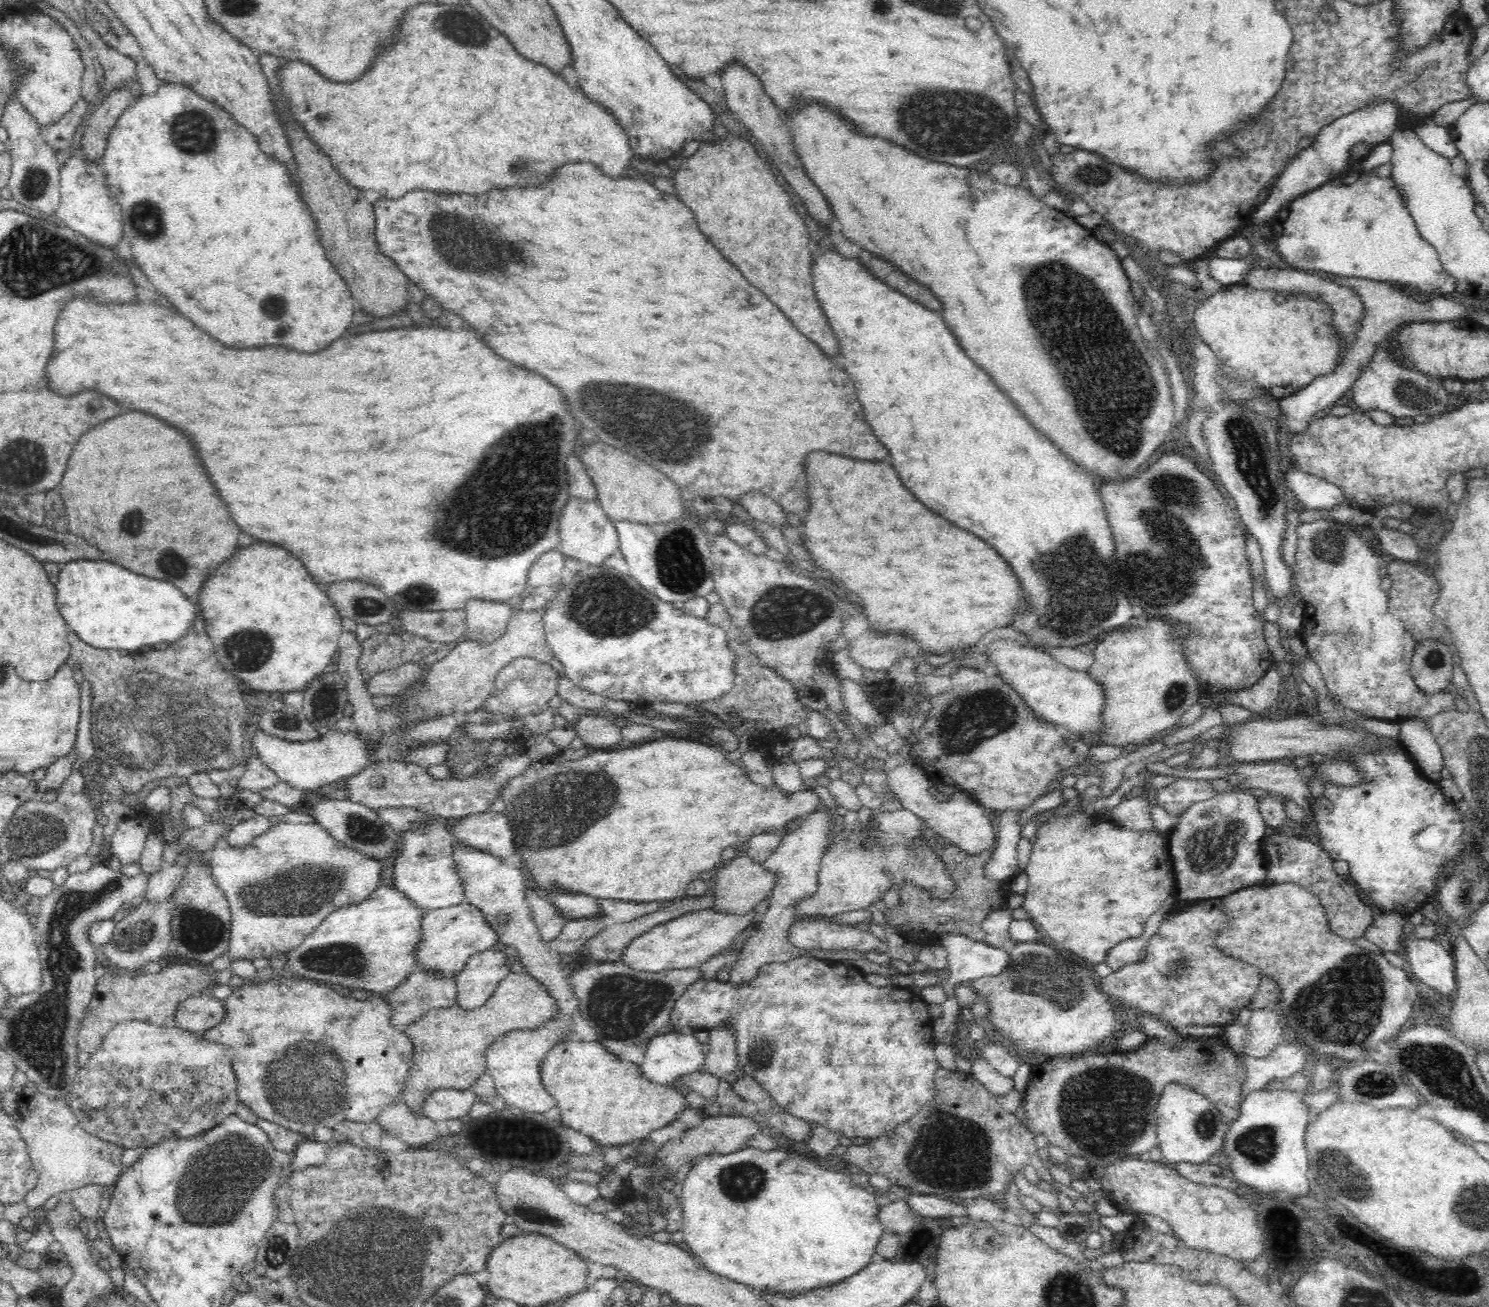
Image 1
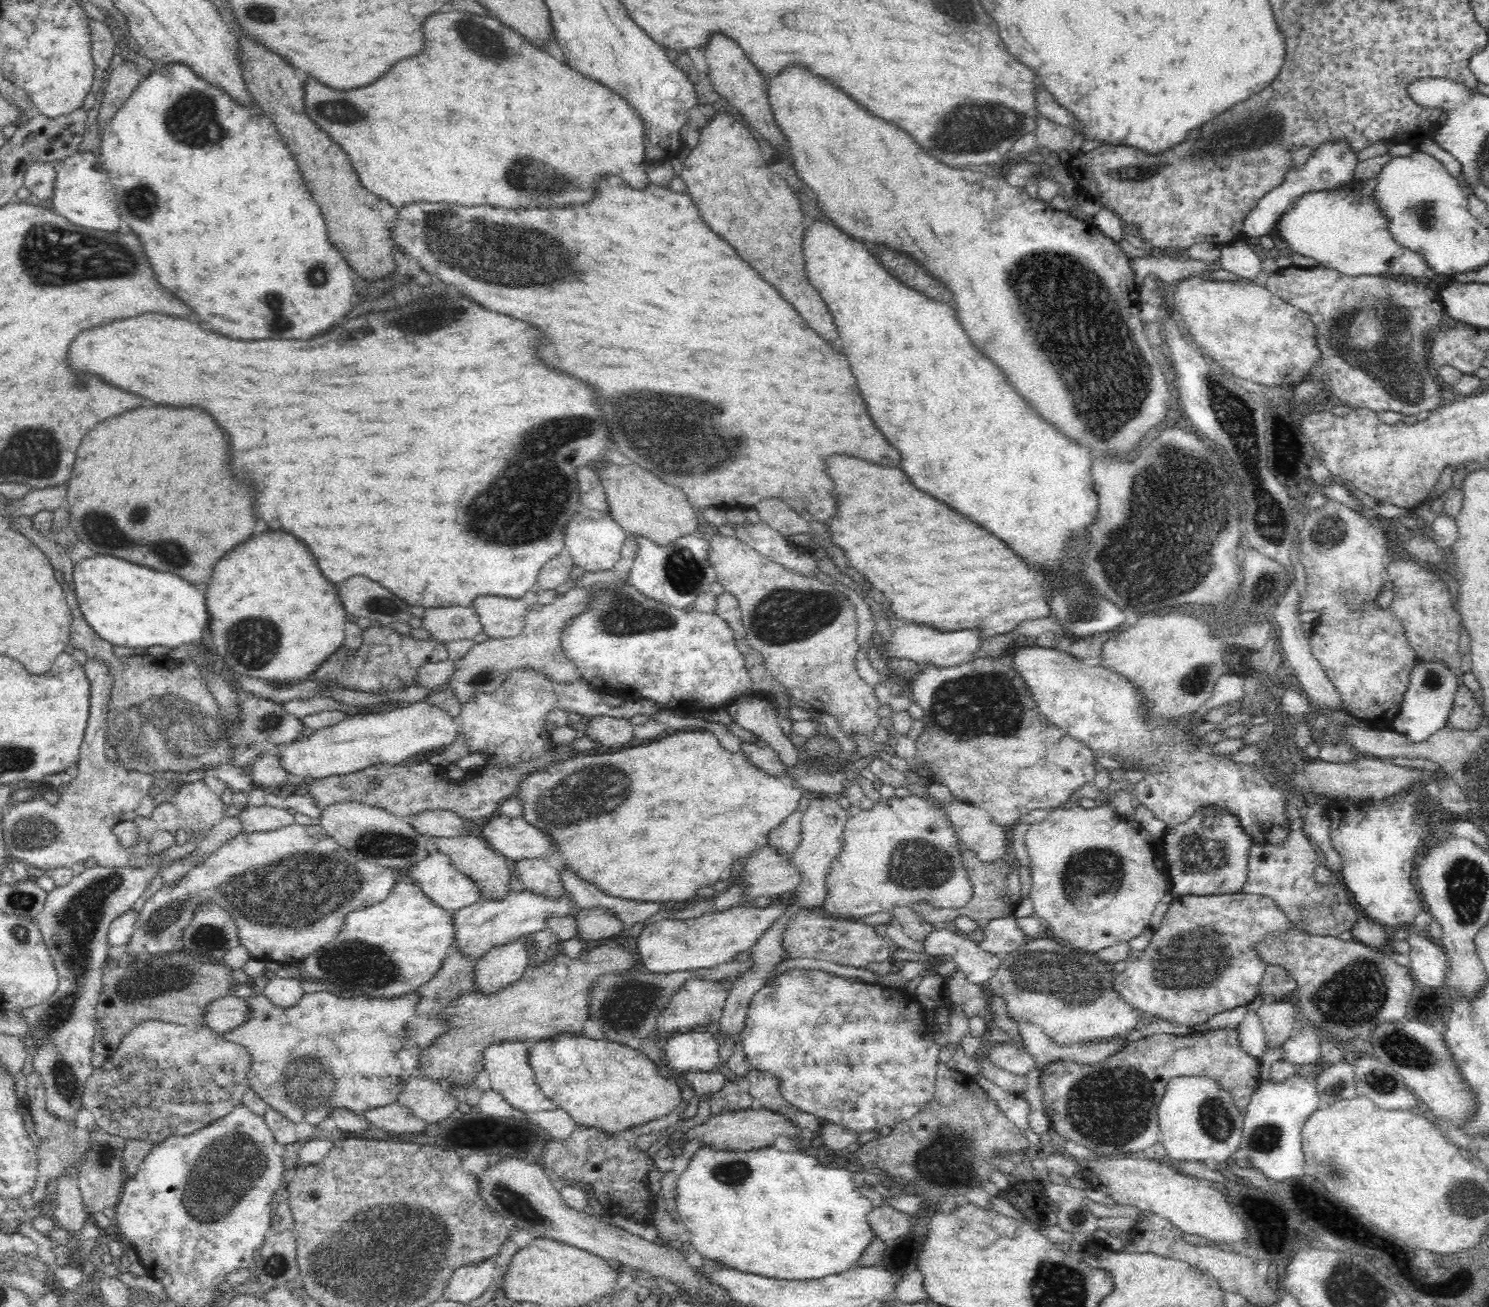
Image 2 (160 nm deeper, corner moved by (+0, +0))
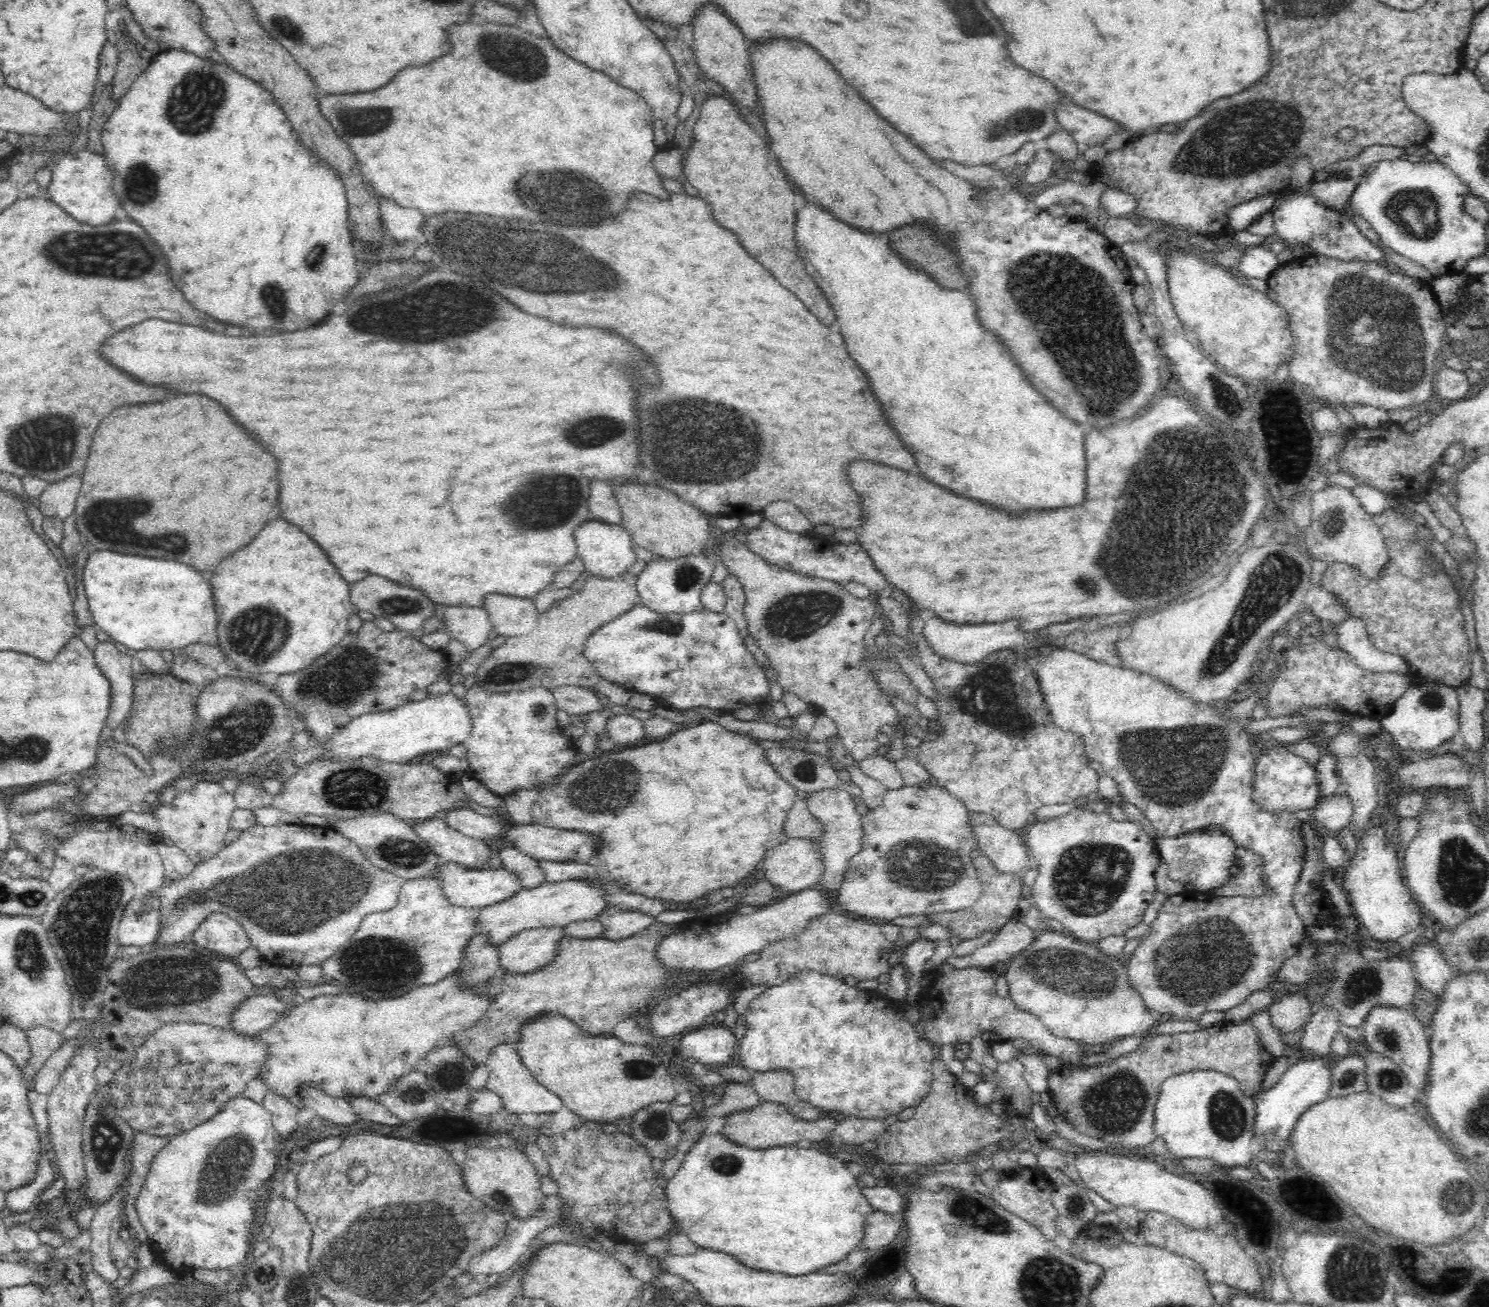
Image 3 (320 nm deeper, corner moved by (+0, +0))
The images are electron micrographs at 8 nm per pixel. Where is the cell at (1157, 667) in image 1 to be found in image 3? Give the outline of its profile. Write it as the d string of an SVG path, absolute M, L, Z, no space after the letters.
M1269 540L1260 547L1248 546L1243 554L1238 556L1238 562L1230 568L1228 572L1228 578L1224 580L1222 586L1198 596L1198 598L1192 598L1188 602L1180 602L1180 604L1174 604L1172 608L1168 608L1168 605L1160 609L1154 610L1152 613L1136 618L1124 632L1120 641L1117 643L1117 652L1119 656L1119 664L1124 668L1132 670L1138 670L1144 672L1144 674L1152 675L1168 685L1172 685L1176 691L1182 691L1190 694L1190 697L1202 705L1213 704L1216 700L1230 700L1230 695L1233 692L1238 691L1247 686L1247 681L1254 673L1257 665L1261 663L1265 655L1269 652L1268 644L1270 640L1281 632L1291 630L1291 625L1298 617L1302 615L1300 608L1305 606L1306 593L1312 586L1312 565L1310 556L1307 554L1304 548L1298 547L1296 542L1282 543L1278 540Z

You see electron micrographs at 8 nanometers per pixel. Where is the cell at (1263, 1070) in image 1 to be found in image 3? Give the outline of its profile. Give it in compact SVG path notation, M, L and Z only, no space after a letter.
M1323 1006L1312 1013L1313 1015L1304 1026L1305 1030L1301 1036L1299 1049L1303 1048L1305 1055L1310 1057L1329 1058L1332 1041L1339 1033L1338 1011L1332 1007Z

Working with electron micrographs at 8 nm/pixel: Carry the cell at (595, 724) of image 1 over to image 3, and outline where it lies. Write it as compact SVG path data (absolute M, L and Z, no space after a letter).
M628 714L614 715L607 720L604 734L620 746L633 746L646 736L644 721Z

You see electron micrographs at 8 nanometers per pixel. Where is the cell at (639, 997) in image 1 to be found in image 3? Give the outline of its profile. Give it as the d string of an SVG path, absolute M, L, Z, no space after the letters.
M829 913L815 922L808 929L794 938L784 938L768 944L759 959L746 961L739 965L744 976L756 986L778 986L784 984L790 976L802 970L816 970L844 981L848 976L856 980L877 979L881 974L888 974L892 965L888 963L894 952L893 942L888 941L880 931L882 924L866 924L862 920L842 914Z

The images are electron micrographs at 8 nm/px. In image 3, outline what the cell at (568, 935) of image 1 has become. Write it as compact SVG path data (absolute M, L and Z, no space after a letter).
M616 905L606 908L596 920L605 927L604 935L601 935L600 938L614 940L631 938L656 921L655 918L647 916L644 912L623 910Z

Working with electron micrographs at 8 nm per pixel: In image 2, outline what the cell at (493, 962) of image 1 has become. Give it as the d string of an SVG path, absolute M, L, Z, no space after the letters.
M525 935L493 947L477 959L474 990L480 990L483 994L494 994L522 978L530 964L526 944L534 944L533 936Z

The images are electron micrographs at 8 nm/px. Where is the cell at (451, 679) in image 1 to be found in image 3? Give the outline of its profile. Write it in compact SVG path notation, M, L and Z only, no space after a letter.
M626 571L616 578L589 575L580 591L572 591L569 597L539 613L537 627L532 632L507 637L504 645L494 649L490 658L482 662L474 674L474 684L496 693L528 690L534 686L543 686L548 690L560 686L594 689L601 678L584 655L588 638L600 626L626 614L636 604L641 604L641 600L636 588L636 576L632 573Z

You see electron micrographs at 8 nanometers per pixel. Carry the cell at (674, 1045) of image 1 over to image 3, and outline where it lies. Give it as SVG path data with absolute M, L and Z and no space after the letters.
M722 1024L702 1026L697 1031L689 1030L682 1034L678 1050L698 1063L721 1069L735 1055L736 1042L734 1031Z

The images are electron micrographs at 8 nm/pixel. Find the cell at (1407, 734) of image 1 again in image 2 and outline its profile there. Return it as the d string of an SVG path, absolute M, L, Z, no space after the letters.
M1437 660L1418 661L1409 674L1409 687L1399 706L1398 714L1392 719L1393 730L1404 735L1408 742L1421 743L1428 740L1448 723L1452 702L1458 689L1458 678L1454 670Z

